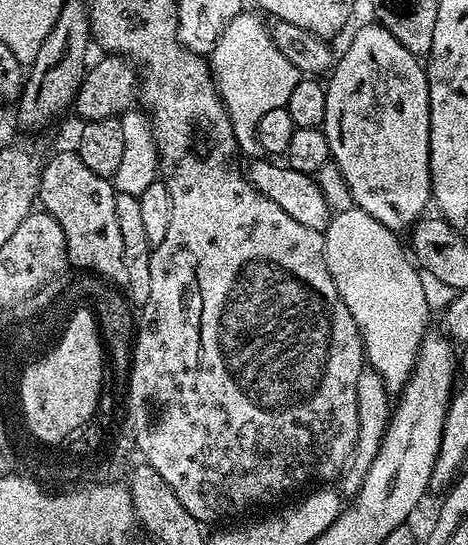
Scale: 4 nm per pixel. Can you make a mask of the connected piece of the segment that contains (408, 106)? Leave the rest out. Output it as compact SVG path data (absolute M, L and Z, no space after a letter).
M368 23L363 25L350 38L345 53L340 53L339 59L333 66L331 75L325 84L327 114L325 115L323 131L329 143L330 157L337 163L339 170L343 170L343 178L347 178L347 186L351 186L351 198L354 205L362 208L367 214L371 214L371 218L383 222L383 226L387 226L391 231L401 234L404 233L404 228L405 231L412 229L414 223L420 220L423 213L428 209L425 207L430 207L431 204L431 189L429 186L429 77L422 61L413 56L411 50L407 50L407 46L399 43L381 24Z

